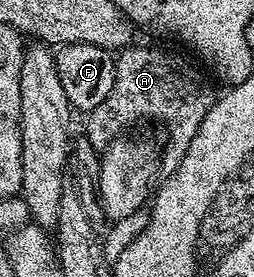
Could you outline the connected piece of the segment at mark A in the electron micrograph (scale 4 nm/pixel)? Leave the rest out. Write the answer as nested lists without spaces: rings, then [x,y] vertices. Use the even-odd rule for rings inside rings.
[[[131,44],[117,55],[114,67],[116,68],[116,80],[112,84],[112,92],[96,108],[92,108],[85,115],[86,128],[84,134],[97,148],[105,148],[116,138],[123,137],[129,126],[137,124],[141,118],[155,118],[166,125],[166,151],[161,151],[160,166],[163,171],[172,172],[180,164],[180,160],[188,152],[188,144],[192,144],[192,136],[204,124],[204,116],[213,108],[216,94],[210,91],[210,86],[181,58],[170,50],[157,50],[154,46],[138,46]]]

